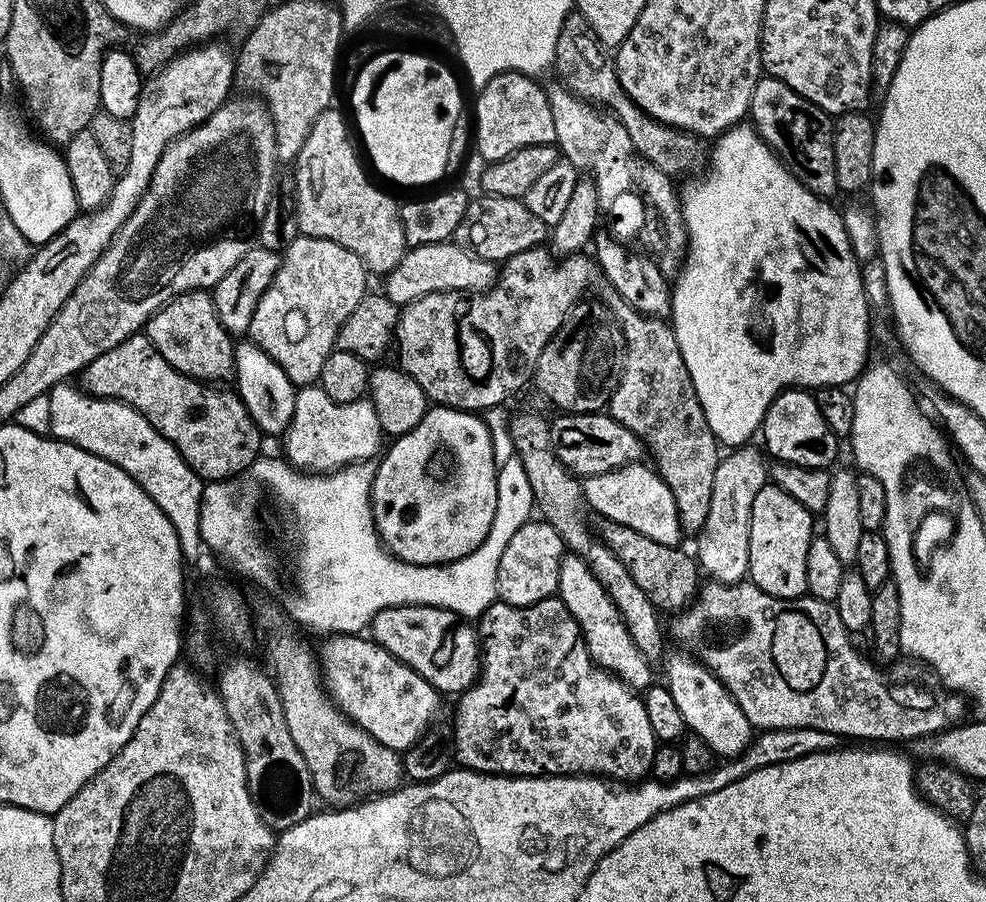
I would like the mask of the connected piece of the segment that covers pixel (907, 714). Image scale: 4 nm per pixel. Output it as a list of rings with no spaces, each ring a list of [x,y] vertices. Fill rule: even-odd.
[[[708,582],[703,585],[699,589],[699,593],[691,603],[688,604],[686,608],[682,611],[679,611],[676,615],[673,615],[671,618],[672,620],[672,632],[670,628],[670,636],[677,640],[679,647],[681,649],[687,650],[691,655],[695,656],[700,663],[705,664],[709,670],[713,672],[715,676],[717,676],[721,682],[726,686],[726,690],[728,693],[732,695],[734,698],[734,702],[738,702],[738,706],[742,710],[742,714],[746,714],[746,718],[750,723],[752,723],[753,729],[756,730],[763,730],[766,728],[813,728],[814,730],[826,730],[827,732],[833,732],[834,734],[838,734],[842,738],[847,738],[848,736],[850,739],[849,741],[852,742],[892,742],[888,740],[905,740],[905,742],[911,742],[913,740],[919,740],[922,736],[932,736],[936,732],[944,732],[948,728],[955,728],[957,725],[961,723],[965,719],[964,716],[964,704],[966,705],[966,700],[961,693],[954,692],[952,689],[945,686],[940,680],[940,675],[937,674],[934,669],[929,668],[927,664],[923,662],[917,662],[915,659],[912,658],[904,658],[901,659],[899,662],[893,663],[891,667],[885,671],[880,664],[873,662],[869,657],[864,657],[862,653],[859,652],[858,649],[852,645],[852,640],[850,637],[850,630],[845,624],[842,622],[842,618],[838,618],[838,610],[836,609],[835,603],[829,602],[827,600],[816,600],[810,595],[803,595],[800,597],[799,600],[783,600],[782,598],[774,598],[770,594],[766,594],[766,590],[762,590],[759,586],[751,582],[741,582],[738,584],[718,584],[715,582]]]

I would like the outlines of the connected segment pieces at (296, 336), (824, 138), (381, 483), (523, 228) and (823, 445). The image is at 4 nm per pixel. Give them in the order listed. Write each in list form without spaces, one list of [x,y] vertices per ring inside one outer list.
[[[299,235],[283,253],[278,274],[262,294],[247,335],[297,386],[319,381],[326,358],[336,348],[340,327],[370,292],[368,267],[350,250],[328,239]]]
[[[764,74],[754,86],[752,101],[748,107],[751,127],[770,145],[781,164],[786,165],[790,174],[802,182],[815,196],[832,198],[840,192],[838,174],[834,162],[834,120],[829,113],[814,102],[802,98],[786,82]]]
[[[429,407],[422,422],[418,422],[418,426],[414,426],[414,430],[395,437],[389,443],[392,445],[389,446],[388,453],[386,453],[386,448],[383,455],[379,457],[376,473],[372,479],[372,518],[376,532],[380,535],[380,543],[396,559],[405,560],[407,564],[450,564],[453,560],[461,560],[466,554],[470,554],[474,550],[478,550],[478,546],[482,546],[482,542],[489,530],[492,529],[494,522],[495,502],[498,500],[498,486],[496,485],[498,458],[496,460],[496,448],[492,445],[492,432],[479,420],[480,418],[477,413],[461,411],[458,408]]]
[[[480,194],[477,200],[476,197],[469,199],[466,214],[458,226],[454,240],[461,248],[466,248],[469,252],[481,256],[483,260],[503,262],[514,254],[522,254],[522,250],[530,250],[543,245],[549,239],[549,236],[550,225],[542,222],[542,218],[537,218],[524,204],[523,199],[515,200],[514,198]]]
[[[790,388],[778,393],[764,415],[763,436],[765,444],[763,447],[767,455],[776,456],[772,458],[781,464],[797,464],[803,468],[825,470],[831,469],[836,464],[834,462],[838,437],[830,430],[826,418],[822,418],[822,410],[818,410],[818,402],[811,391]]]

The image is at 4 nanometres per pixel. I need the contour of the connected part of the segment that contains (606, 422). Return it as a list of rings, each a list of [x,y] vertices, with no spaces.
[[[604,412],[583,414],[560,414],[548,425],[550,442],[557,460],[567,466],[578,478],[587,478],[618,470],[627,464],[643,461],[646,456],[644,444],[622,422]]]

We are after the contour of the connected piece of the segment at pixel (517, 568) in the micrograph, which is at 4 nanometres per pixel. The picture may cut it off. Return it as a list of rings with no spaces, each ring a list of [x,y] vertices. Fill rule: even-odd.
[[[536,518],[529,520],[515,532],[514,538],[510,538],[510,542],[506,542],[506,550],[502,550],[502,562],[498,562],[498,578],[496,579],[497,597],[506,601],[510,606],[530,606],[553,595],[560,587],[560,561],[564,559],[565,555],[564,543],[554,530],[554,526]]]

